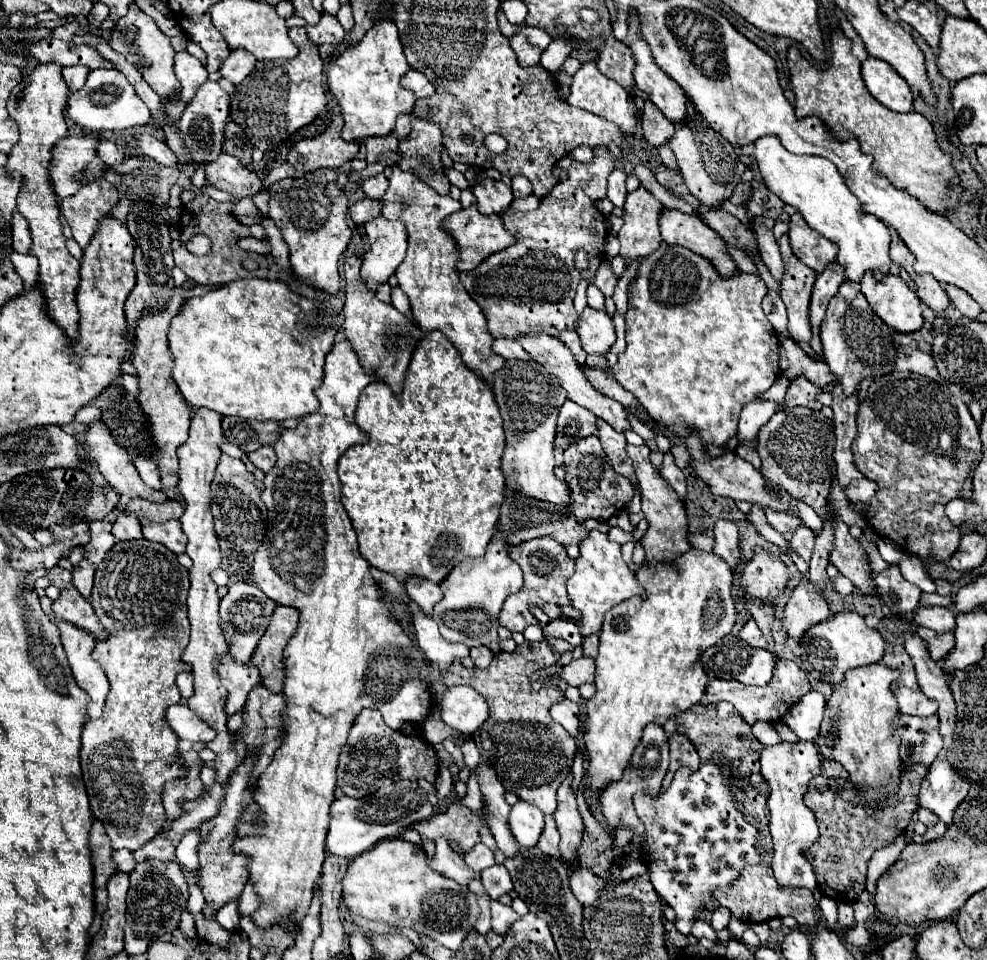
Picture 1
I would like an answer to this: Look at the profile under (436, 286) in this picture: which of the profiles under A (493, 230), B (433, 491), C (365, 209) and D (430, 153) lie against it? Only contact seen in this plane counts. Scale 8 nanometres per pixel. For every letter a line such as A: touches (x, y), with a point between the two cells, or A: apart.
A: touches (453, 237)
B: touches (460, 354)
C: touches (381, 206)
D: touches (422, 178)

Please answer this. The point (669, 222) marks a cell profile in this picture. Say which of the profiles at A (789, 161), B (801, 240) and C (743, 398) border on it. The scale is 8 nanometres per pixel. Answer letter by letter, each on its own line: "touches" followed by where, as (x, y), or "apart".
A: apart
B: apart
C: touches (701, 255)

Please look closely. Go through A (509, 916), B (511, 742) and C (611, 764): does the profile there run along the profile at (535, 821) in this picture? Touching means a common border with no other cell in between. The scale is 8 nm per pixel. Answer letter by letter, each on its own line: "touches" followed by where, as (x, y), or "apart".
A: apart
B: touches (532, 804)
C: apart

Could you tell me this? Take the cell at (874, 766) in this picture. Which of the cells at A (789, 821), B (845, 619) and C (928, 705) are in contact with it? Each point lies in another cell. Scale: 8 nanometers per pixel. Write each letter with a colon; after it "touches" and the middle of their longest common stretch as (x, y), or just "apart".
A: touches (817, 750)
B: touches (855, 668)
C: touches (895, 699)

